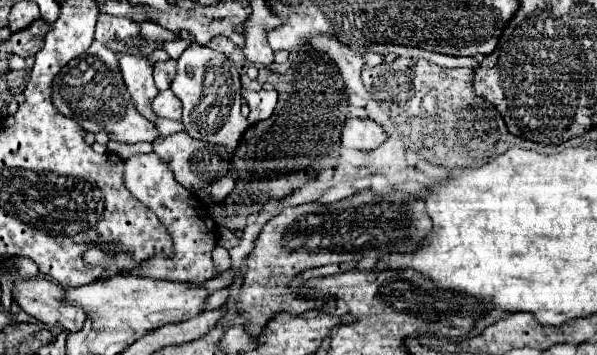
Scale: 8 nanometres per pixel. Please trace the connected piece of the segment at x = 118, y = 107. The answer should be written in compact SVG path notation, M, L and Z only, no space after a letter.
M92 41L90 49L84 55L72 59L68 67L64 67L64 71L54 79L52 93L58 111L78 121L80 127L86 131L104 131L110 135L112 141L120 143L154 143L156 139L160 139L160 133L154 123L150 123L136 111L120 73L118 55L100 41Z

